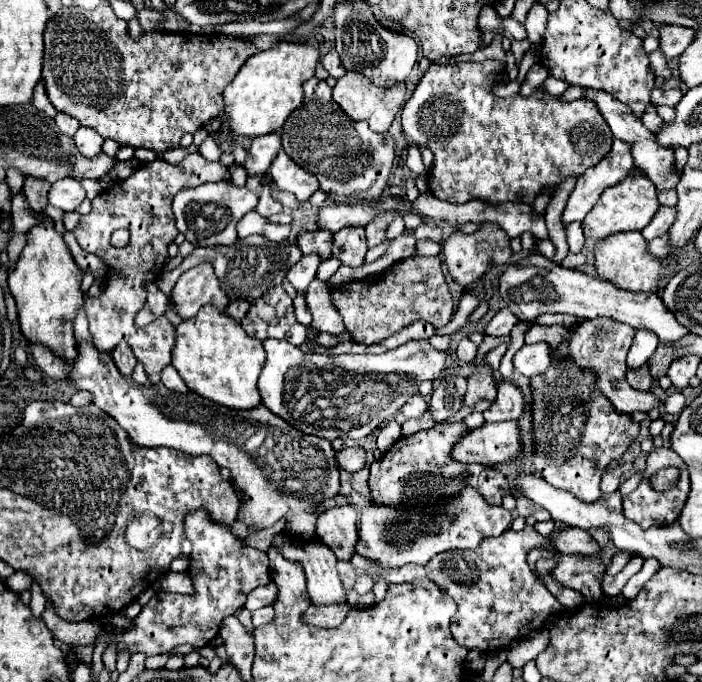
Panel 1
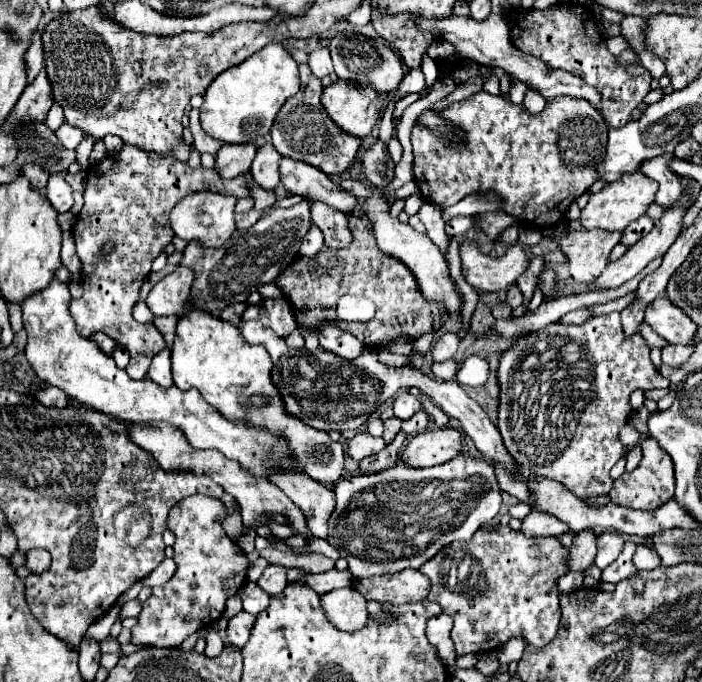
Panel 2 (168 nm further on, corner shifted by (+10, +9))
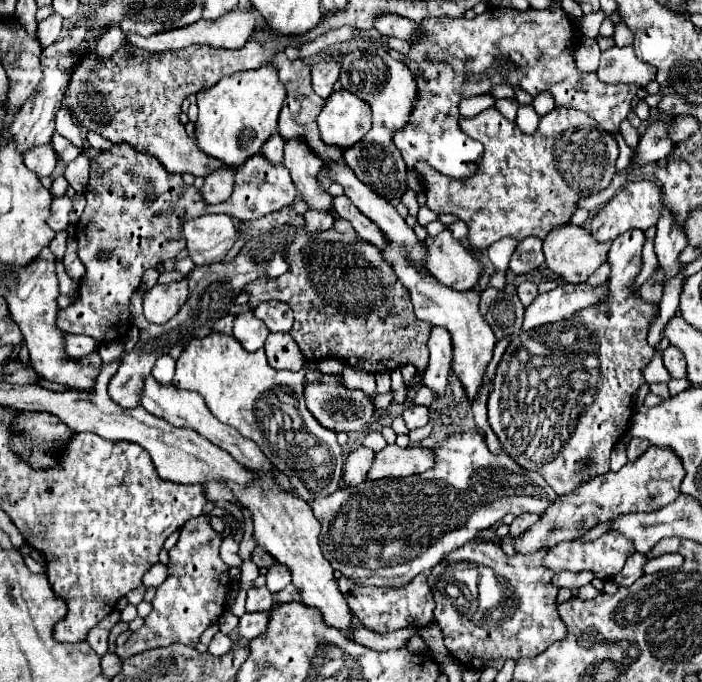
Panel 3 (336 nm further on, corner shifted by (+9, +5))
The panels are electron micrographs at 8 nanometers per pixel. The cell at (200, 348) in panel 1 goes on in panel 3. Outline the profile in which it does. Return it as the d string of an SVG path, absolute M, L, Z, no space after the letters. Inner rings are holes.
M210 333L206 339L192 339L186 345L180 359L176 361L176 375L172 385L200 393L212 415L240 431L242 437L252 439L270 459L270 463L274 463L274 467L290 479L294 493L298 493L302 499L314 501L318 495L330 495L338 489L338 481L342 477L342 449L336 441L336 433L322 427L306 409L304 371L276 371L268 365L264 349L250 353L232 335Z

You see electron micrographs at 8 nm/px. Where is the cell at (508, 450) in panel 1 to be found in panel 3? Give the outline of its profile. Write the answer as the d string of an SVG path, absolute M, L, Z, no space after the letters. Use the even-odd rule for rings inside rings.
M388 445L386 449L378 451L372 467L366 473L366 479L394 479L394 477L408 477L418 475L434 465L434 455L430 449L424 447L406 447L400 449L398 445Z

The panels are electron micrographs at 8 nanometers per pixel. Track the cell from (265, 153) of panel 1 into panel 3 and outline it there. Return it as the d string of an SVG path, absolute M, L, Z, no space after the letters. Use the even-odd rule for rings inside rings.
M220 169L220 171L210 173L204 179L200 193L202 193L202 199L206 201L206 205L212 205L212 203L226 201L232 195L232 187L234 187L234 171Z

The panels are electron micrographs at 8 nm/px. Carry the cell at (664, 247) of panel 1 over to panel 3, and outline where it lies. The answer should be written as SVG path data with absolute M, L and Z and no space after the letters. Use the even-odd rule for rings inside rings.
M607 262L601 265L587 280L586 284L592 286L597 286L605 283L608 280L608 275L610 274L610 266Z

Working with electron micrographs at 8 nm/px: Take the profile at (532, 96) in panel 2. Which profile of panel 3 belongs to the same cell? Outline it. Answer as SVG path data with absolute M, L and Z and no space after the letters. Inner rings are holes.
M520 105L520 107L518 107L516 125L518 125L518 129L520 129L522 133L532 135L532 133L536 131L536 127L538 127L538 121L540 121L540 117L536 115L536 111L534 111L532 105Z

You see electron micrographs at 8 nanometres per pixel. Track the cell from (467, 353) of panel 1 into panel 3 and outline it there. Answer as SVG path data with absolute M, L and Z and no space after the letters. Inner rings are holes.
M432 327L428 349L430 349L430 363L424 371L424 385L434 391L434 399L440 399L446 393L452 363L450 333L442 327Z

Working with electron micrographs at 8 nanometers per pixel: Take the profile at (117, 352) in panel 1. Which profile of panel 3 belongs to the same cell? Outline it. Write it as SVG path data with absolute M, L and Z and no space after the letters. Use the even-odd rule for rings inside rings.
M64 333L66 335L66 353L70 357L82 357L82 355L88 355L92 351L96 351L98 347L98 341L86 337L86 335L70 335L70 333Z

